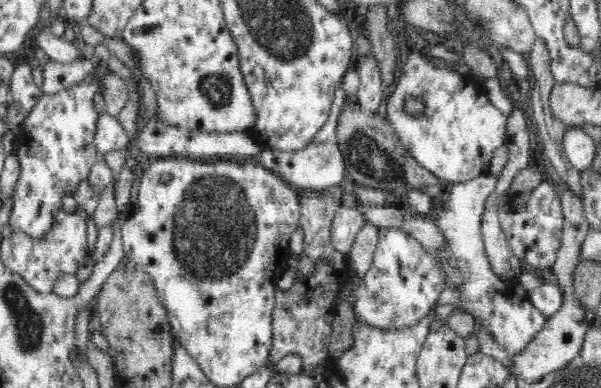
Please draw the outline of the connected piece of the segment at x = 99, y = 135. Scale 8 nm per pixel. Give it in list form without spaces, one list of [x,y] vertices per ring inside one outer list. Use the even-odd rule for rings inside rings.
[[[107,111],[99,114],[98,119],[96,119],[96,123],[94,123],[93,141],[99,157],[103,158],[103,156],[106,153],[109,153],[109,151],[112,151],[112,149],[119,150],[126,147],[128,142],[128,136],[119,122],[119,116],[110,115]]]

